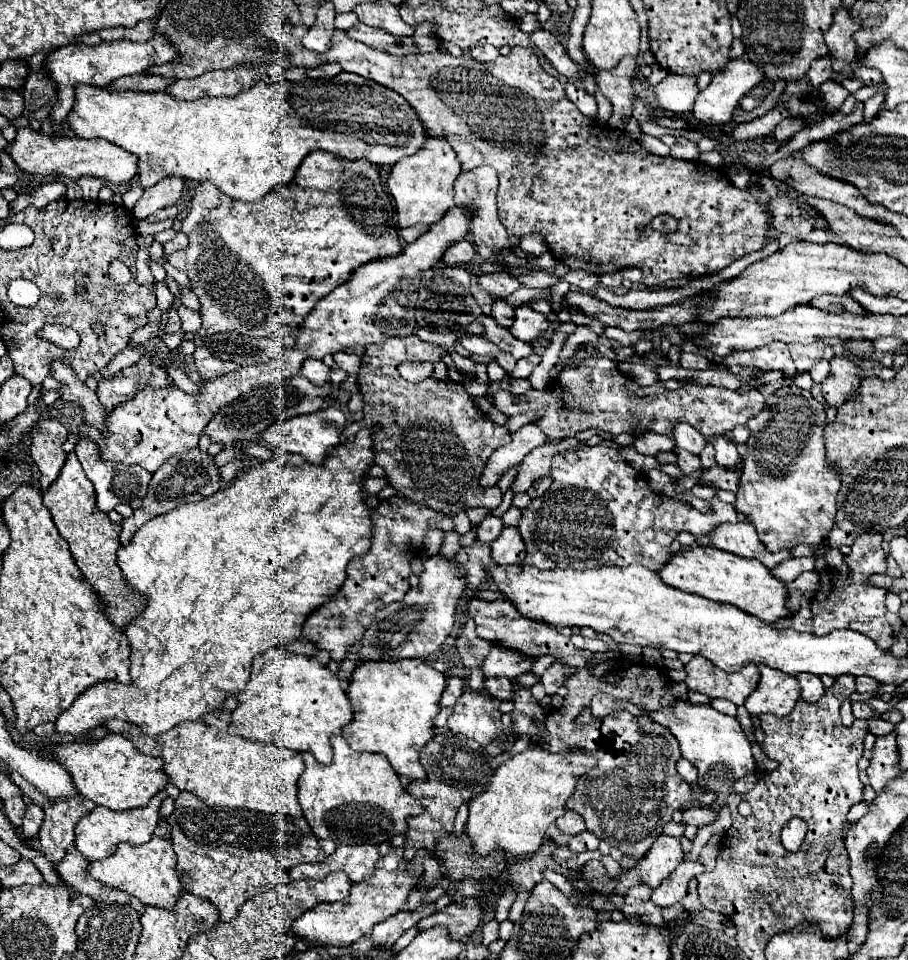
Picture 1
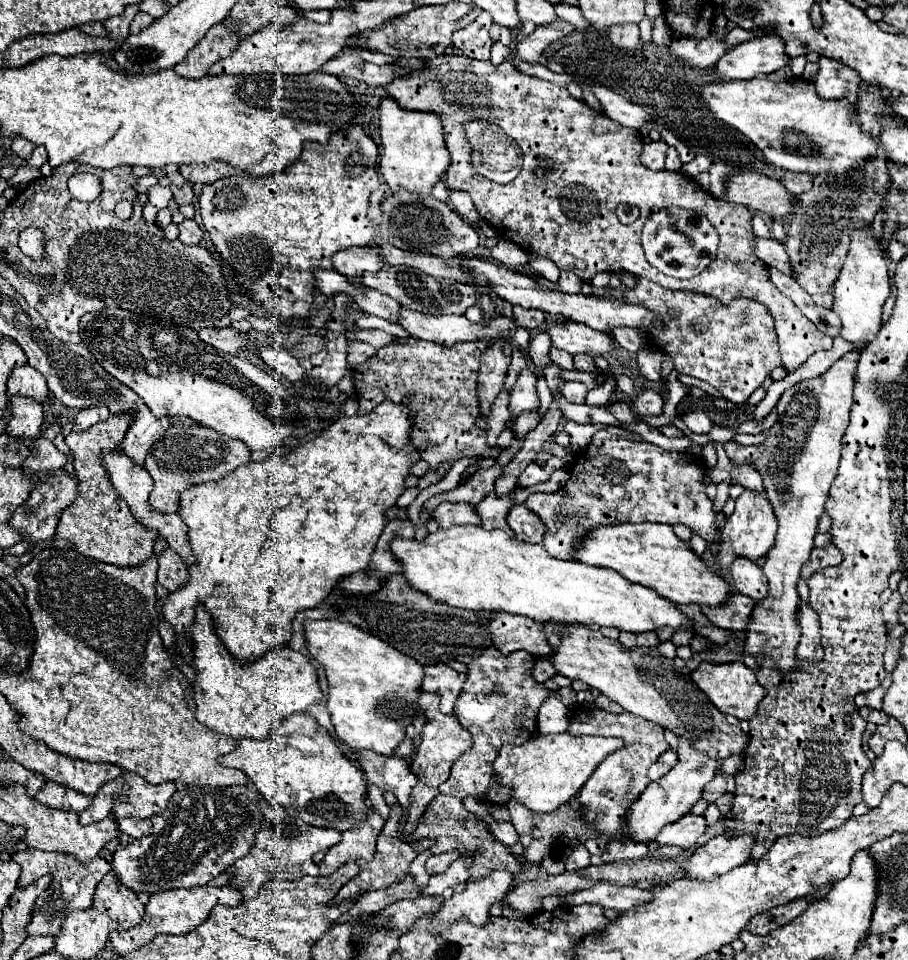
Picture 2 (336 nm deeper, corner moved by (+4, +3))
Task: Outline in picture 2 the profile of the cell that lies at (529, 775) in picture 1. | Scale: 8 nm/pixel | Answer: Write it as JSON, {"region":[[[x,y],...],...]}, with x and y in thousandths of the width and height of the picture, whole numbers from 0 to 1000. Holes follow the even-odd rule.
{"region":[[[628,764],[590,766],[575,776],[555,774],[542,799],[548,816],[564,822],[562,832],[573,834],[586,847],[606,847],[632,830],[661,793],[678,780],[685,780],[685,776],[681,768],[632,768]]]}

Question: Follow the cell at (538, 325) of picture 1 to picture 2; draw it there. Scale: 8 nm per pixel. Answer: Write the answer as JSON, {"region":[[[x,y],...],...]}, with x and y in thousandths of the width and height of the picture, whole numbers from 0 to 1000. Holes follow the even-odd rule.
{"region":[[[441,322],[441,339],[454,351],[476,355],[476,357],[482,357],[482,359],[489,359],[489,361],[498,361],[500,357],[507,357],[507,355],[537,355],[537,357],[544,357],[544,355],[551,355],[551,353],[559,353],[562,347],[564,347],[566,334],[557,328],[548,328],[540,336],[520,336],[511,328],[485,328],[485,330],[480,330],[480,328],[458,326],[458,324],[452,324],[452,322]]]}

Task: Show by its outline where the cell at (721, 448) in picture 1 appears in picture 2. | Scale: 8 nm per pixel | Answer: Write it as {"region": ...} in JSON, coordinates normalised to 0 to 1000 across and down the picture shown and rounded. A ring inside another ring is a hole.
{"region":[[[760,428],[760,432],[753,430],[751,439],[756,441],[756,445],[758,445],[762,451],[769,451],[769,453],[780,451],[780,449],[786,445],[784,439],[782,439],[782,434],[780,434],[775,428]]]}

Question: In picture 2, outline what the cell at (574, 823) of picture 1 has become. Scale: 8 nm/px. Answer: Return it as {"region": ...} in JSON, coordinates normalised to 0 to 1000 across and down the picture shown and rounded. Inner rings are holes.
{"region":[[[588,874],[584,878],[584,882],[577,886],[577,893],[579,893],[581,899],[595,899],[597,893],[599,893],[599,880],[597,880],[597,876]]]}

